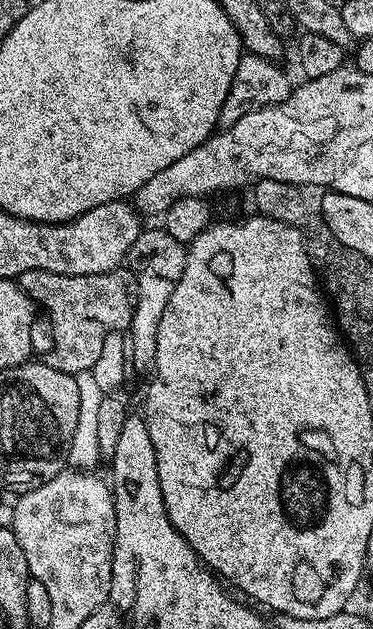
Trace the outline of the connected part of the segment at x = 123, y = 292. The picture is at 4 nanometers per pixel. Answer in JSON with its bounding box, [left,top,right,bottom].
[19,268,137,375]

